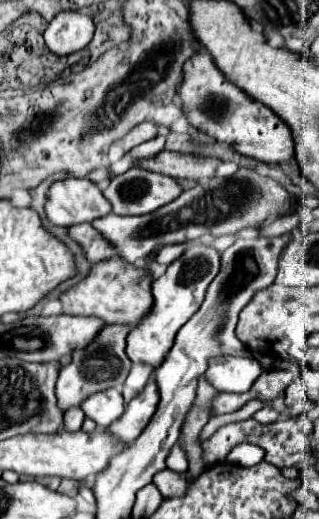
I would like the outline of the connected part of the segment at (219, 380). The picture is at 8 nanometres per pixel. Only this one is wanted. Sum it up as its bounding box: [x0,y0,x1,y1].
[204,356,263,392]

